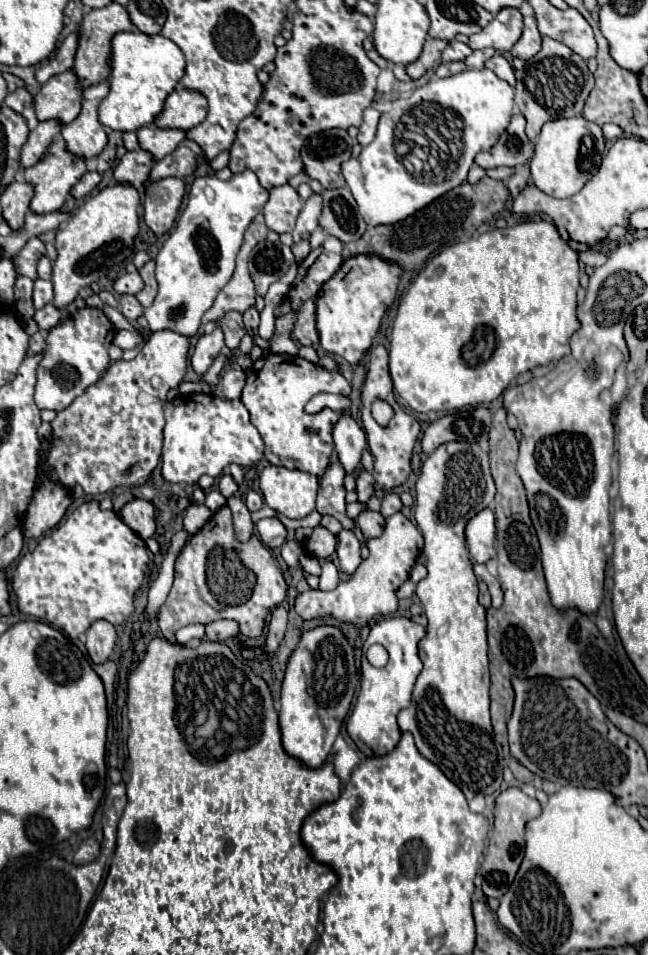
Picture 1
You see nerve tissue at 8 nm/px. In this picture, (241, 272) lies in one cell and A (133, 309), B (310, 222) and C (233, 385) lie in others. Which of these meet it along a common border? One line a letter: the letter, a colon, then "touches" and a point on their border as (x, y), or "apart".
A: apart
B: apart
C: apart

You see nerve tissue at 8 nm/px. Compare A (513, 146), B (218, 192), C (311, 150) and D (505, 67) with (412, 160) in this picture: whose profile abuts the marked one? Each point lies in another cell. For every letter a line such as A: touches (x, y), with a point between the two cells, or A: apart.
A: touches (497, 140)
B: apart
C: touches (341, 171)
D: touches (498, 76)

